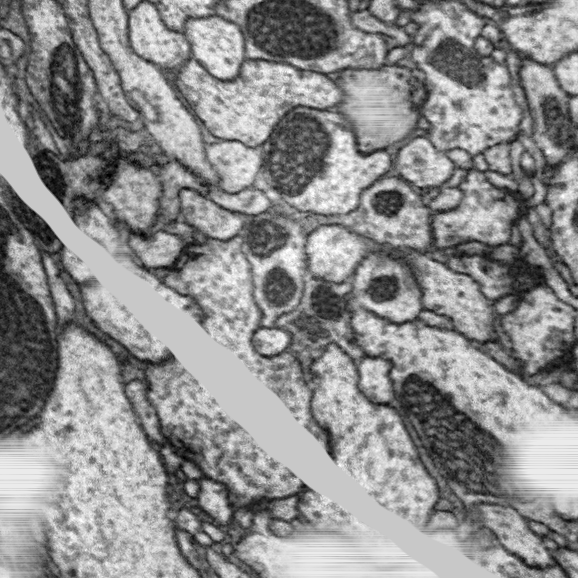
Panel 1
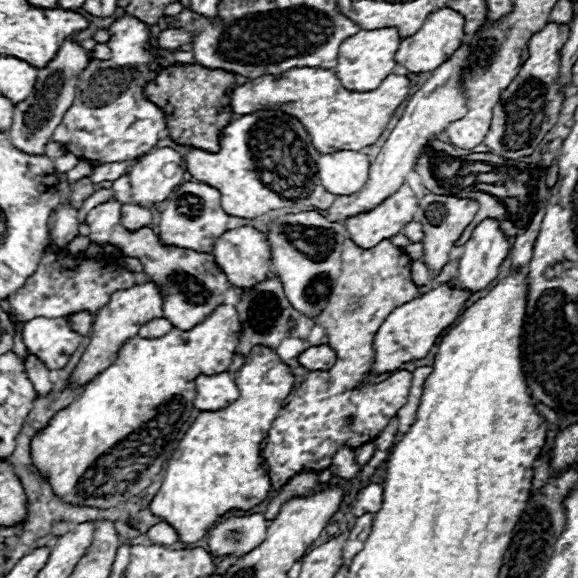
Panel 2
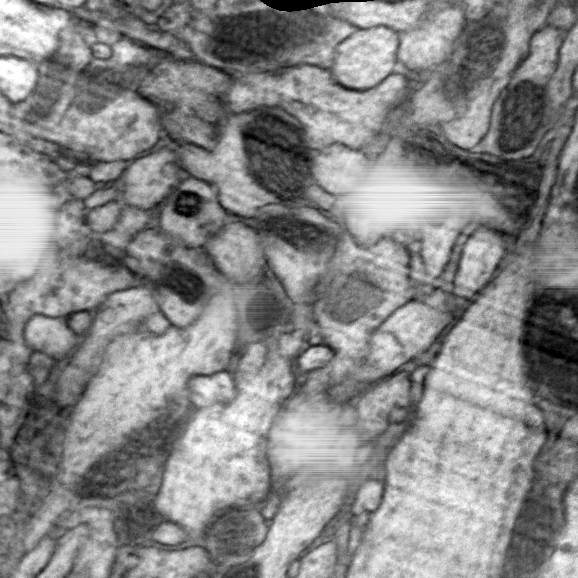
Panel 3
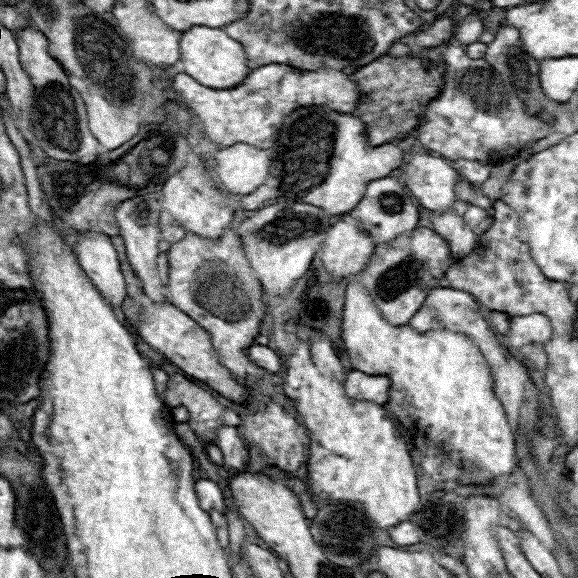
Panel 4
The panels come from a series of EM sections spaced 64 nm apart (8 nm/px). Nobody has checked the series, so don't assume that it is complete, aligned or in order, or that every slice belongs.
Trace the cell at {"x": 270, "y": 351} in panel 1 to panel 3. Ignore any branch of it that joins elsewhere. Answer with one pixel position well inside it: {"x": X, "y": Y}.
{"x": 315, "y": 358}

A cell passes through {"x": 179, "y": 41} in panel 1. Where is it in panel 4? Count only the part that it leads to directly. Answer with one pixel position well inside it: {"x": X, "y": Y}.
{"x": 153, "y": 43}

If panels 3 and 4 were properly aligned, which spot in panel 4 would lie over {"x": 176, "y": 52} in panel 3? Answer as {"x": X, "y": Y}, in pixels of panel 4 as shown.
{"x": 401, "y": 52}

